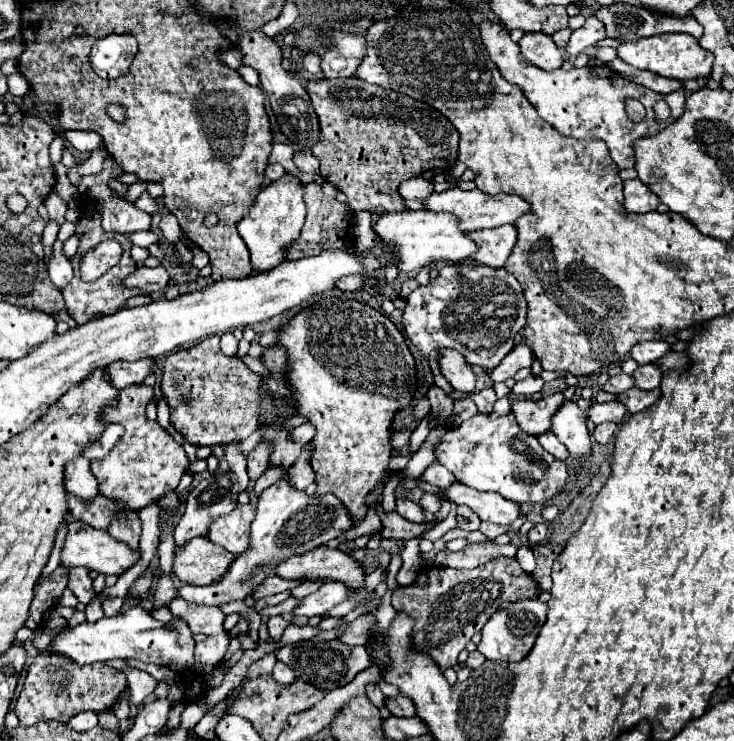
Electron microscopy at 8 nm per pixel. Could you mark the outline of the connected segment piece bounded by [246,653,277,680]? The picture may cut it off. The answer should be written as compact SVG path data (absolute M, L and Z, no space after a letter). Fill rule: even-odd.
M275 653L262 657L248 668L246 679L251 680L260 675L271 674L276 661Z

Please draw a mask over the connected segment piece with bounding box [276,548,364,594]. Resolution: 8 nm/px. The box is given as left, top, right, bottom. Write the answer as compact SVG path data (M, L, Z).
M316 548L298 558L290 558L276 568L276 574L280 578L340 580L352 590L352 594L364 586L364 570L356 560L336 548Z

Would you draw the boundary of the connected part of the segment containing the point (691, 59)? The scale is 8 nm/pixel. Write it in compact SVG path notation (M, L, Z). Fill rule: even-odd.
M658 34L650 38L640 38L636 42L624 42L618 46L618 58L622 58L626 64L640 68L640 70L650 70L666 78L676 78L676 80L698 80L698 78L708 78L712 70L712 54L704 50L694 36L688 34Z

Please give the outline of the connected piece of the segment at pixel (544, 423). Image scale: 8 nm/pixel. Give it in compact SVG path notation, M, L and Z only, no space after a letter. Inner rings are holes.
M552 394L544 398L528 398L512 404L512 414L524 432L540 436L550 430L552 416L564 406L564 394Z

